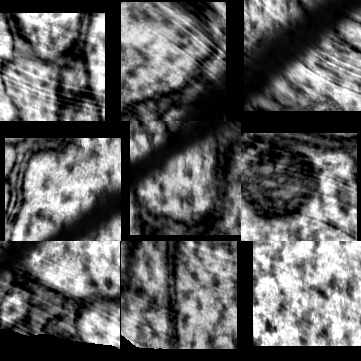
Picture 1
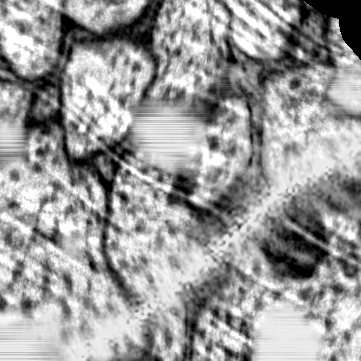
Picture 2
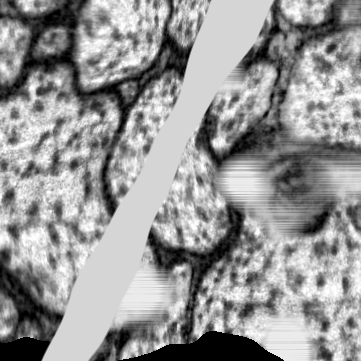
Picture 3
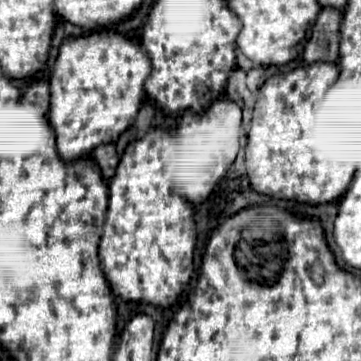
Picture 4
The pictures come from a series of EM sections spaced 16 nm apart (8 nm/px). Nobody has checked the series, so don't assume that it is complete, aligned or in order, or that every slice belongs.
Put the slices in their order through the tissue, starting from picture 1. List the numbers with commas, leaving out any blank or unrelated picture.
1, 2, 3, 4

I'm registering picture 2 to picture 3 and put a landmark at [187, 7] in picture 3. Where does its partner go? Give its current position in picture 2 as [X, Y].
[179, 71]

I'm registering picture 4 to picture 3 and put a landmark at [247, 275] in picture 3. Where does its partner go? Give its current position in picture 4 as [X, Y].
[210, 330]

